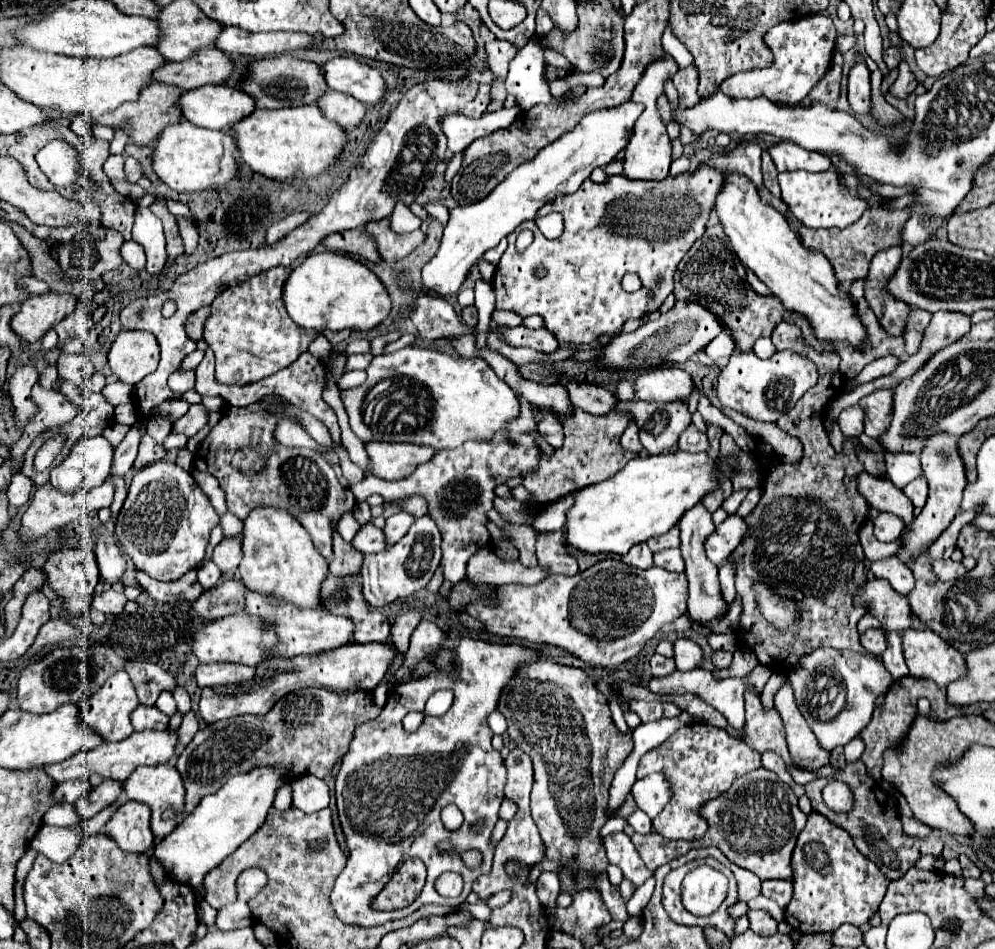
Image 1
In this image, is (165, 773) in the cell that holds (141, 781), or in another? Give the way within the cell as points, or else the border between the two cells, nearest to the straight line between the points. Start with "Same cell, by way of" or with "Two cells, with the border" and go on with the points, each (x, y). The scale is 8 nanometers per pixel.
Same cell, by way of (153, 777)

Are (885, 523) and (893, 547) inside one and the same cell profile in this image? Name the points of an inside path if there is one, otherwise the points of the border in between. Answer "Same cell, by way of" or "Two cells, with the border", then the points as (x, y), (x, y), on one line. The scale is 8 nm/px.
Two cells, with the border (873, 522), (873, 525), (875, 527), (875, 537), (880, 542), (890, 543), (897, 540)

